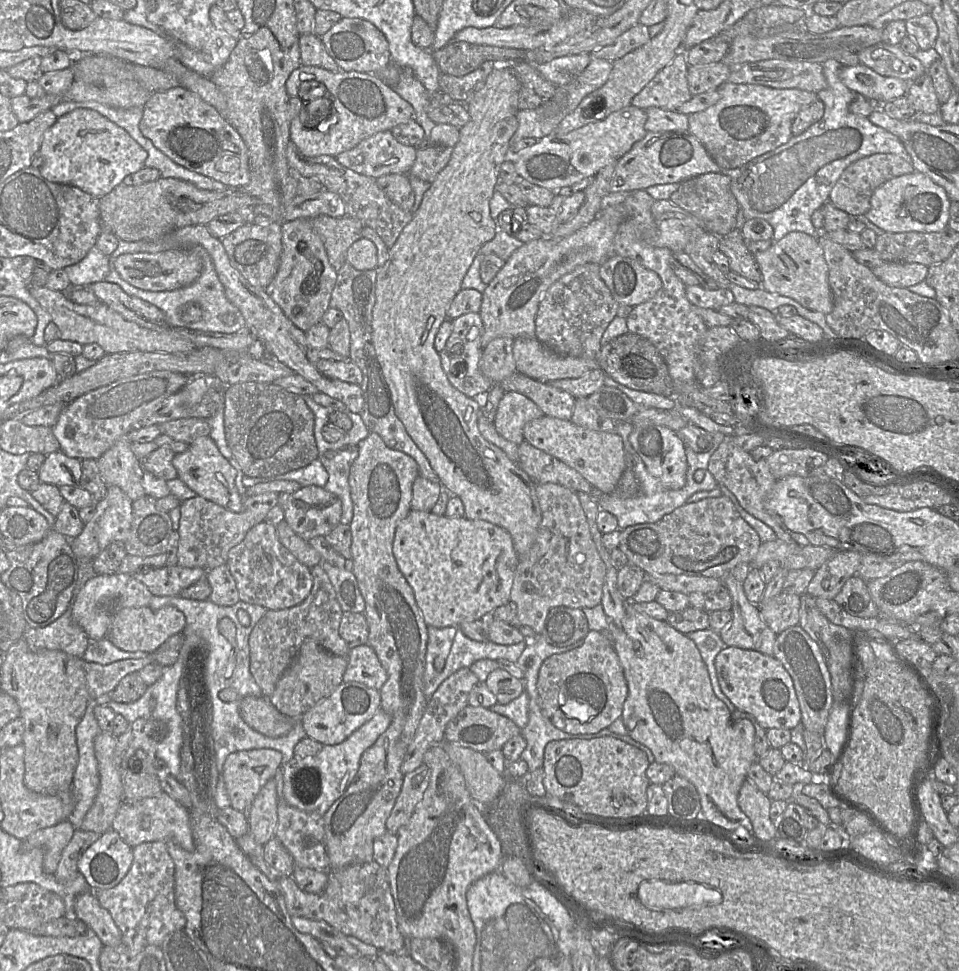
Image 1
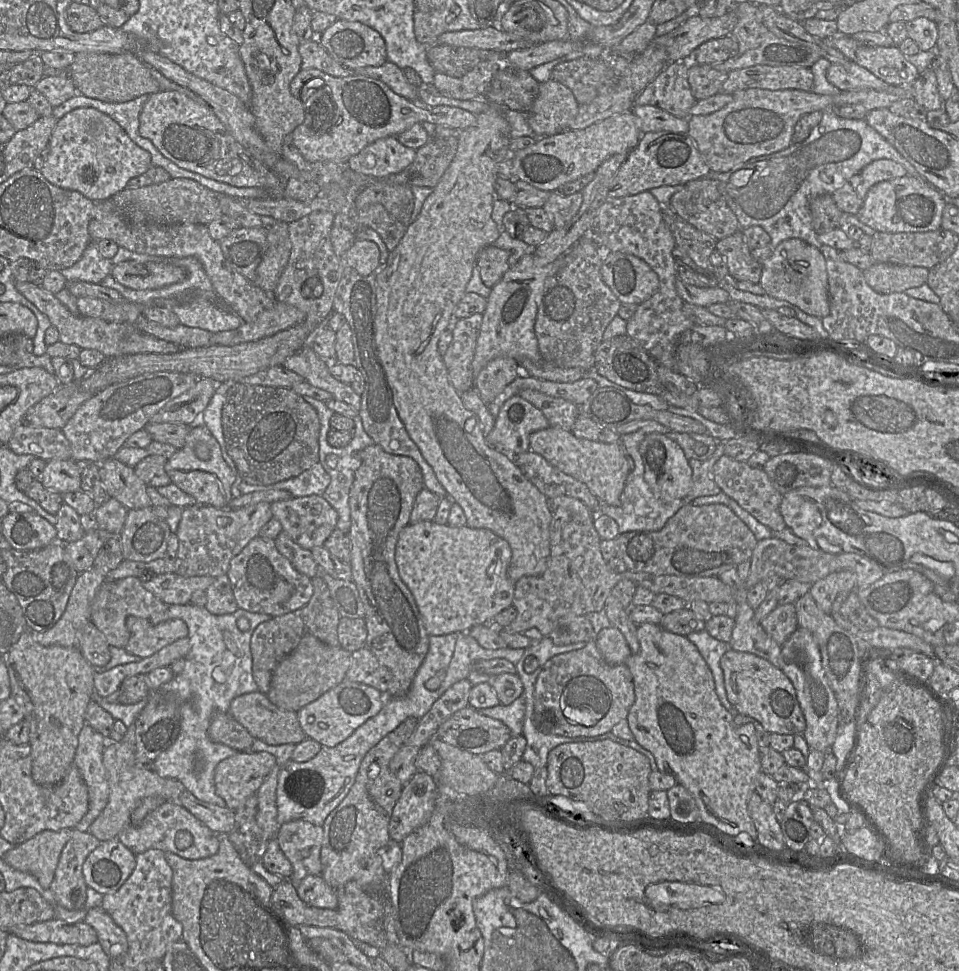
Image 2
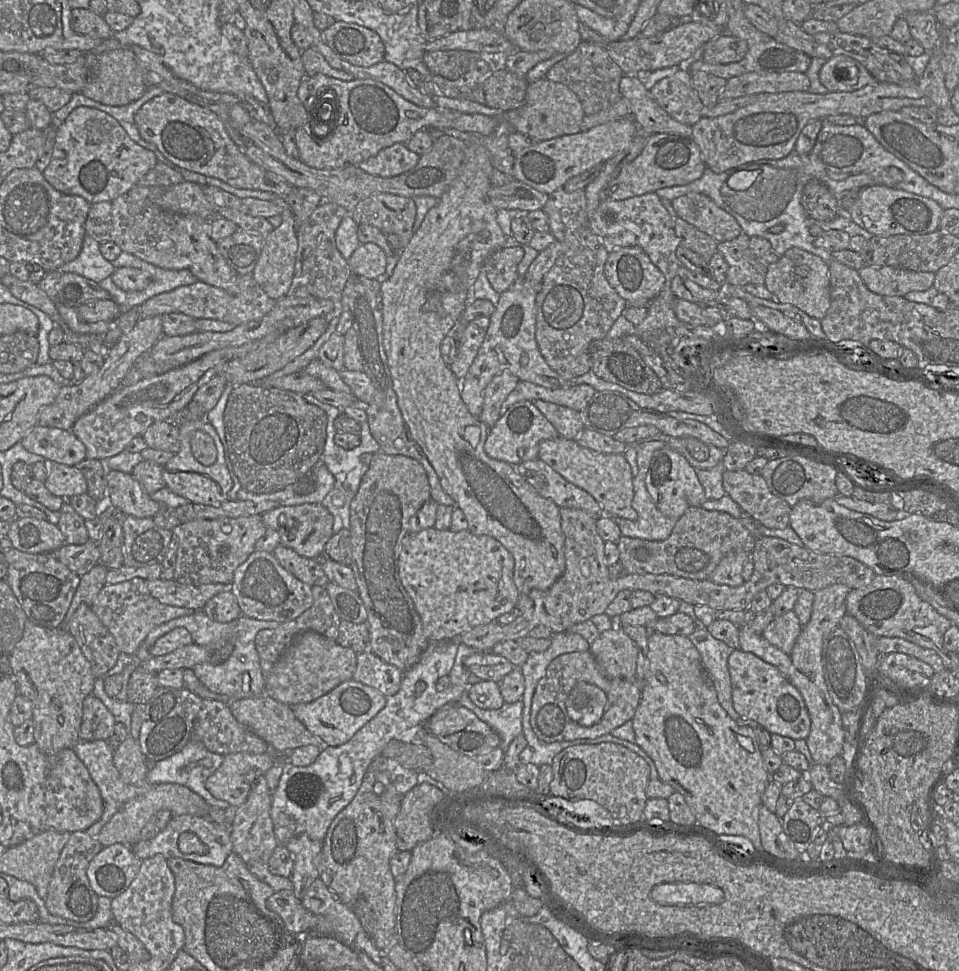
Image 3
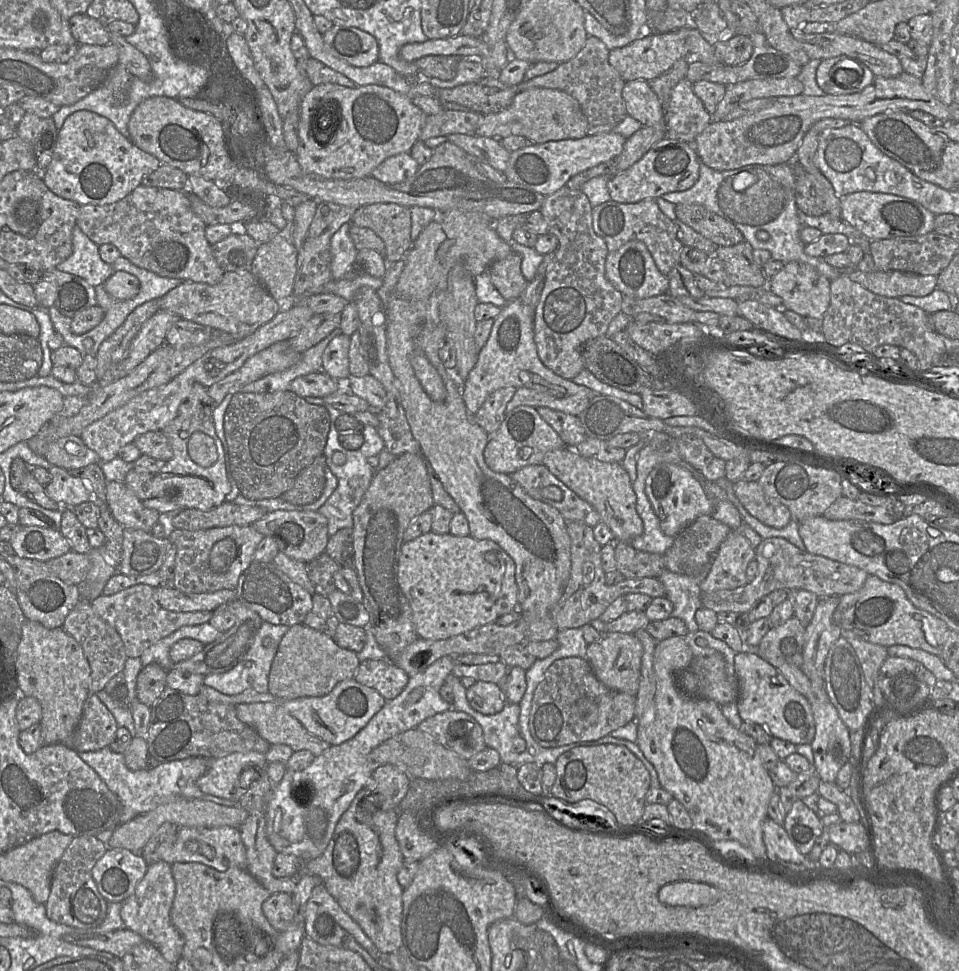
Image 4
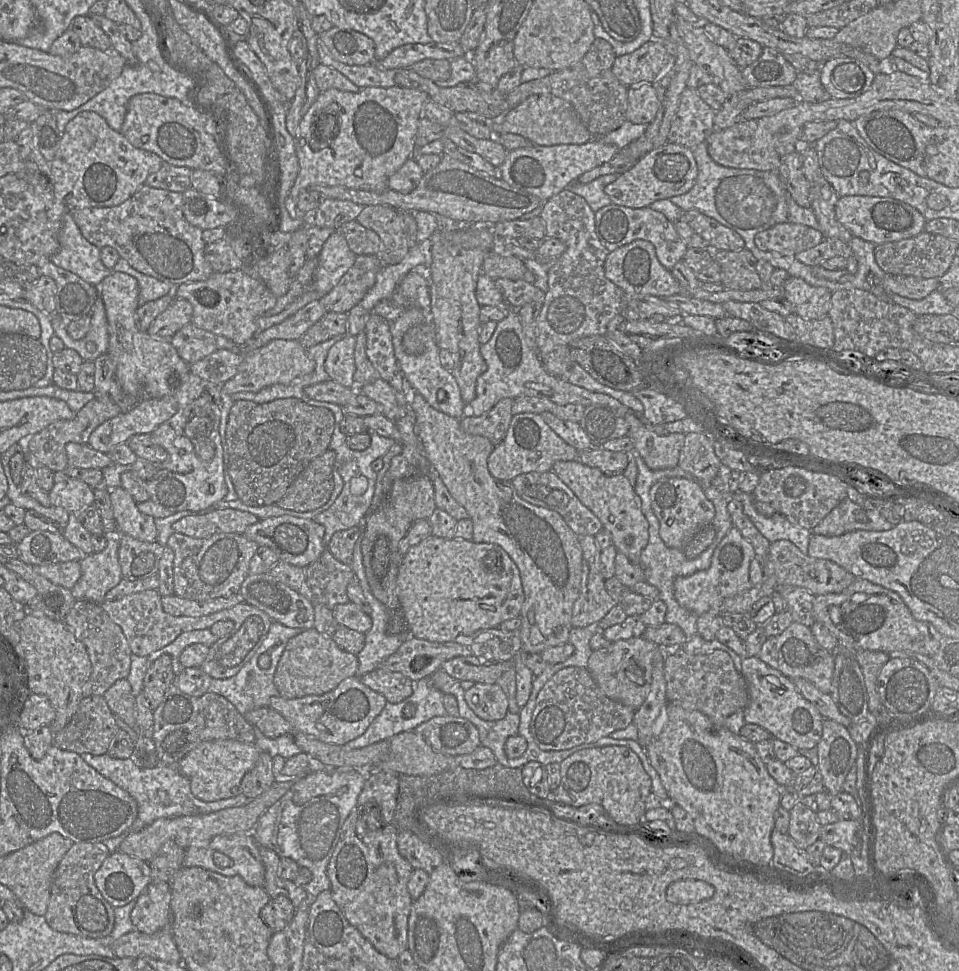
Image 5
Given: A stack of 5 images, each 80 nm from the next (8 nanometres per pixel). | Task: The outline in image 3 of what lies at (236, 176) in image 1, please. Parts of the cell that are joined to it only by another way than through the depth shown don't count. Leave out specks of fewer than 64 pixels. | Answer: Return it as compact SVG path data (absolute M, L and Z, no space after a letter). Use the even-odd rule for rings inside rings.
M164 92L147 101L135 114L134 121L141 138L155 145L180 168L217 178L235 188L271 192L282 198L295 188L252 162L230 138L215 113L175 94Z

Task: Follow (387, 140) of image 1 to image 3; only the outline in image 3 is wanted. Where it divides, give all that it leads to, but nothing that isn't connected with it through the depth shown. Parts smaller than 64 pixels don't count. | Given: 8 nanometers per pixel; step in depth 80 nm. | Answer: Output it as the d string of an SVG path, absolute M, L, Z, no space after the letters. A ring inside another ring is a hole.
M396 143L361 162L358 167L371 175L389 178L401 175L414 168L419 157L418 154L410 151L406 144Z

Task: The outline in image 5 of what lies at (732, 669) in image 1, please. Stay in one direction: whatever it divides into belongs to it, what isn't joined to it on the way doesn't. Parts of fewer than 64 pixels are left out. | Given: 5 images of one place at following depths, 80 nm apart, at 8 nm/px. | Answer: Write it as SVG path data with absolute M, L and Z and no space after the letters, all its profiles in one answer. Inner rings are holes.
M758 656L745 657L741 674L747 682L748 704L744 711L746 723L756 724L767 730L772 738L790 744L798 750L811 749L821 739L823 716L796 689L793 680L764 663Z

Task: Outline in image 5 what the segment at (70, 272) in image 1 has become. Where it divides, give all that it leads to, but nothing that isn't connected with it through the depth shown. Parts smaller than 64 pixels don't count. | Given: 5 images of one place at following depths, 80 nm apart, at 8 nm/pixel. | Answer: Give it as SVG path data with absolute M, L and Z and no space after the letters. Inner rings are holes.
M69 210L63 215L59 249L50 261L55 266L76 274L94 287L112 272L102 263L100 248L83 237Z

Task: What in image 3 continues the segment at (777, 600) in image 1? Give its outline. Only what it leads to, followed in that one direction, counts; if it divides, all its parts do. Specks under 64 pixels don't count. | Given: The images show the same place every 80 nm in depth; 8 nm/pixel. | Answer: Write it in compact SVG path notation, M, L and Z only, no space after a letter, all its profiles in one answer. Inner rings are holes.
M794 610L775 617L765 628L762 636L772 645L790 655L797 637L802 630Z

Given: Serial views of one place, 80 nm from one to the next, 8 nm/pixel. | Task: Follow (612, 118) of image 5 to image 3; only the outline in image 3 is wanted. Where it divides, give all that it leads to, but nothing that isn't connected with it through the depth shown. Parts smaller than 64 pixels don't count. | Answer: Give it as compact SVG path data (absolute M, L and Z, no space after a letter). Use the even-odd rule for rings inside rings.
M582 41L573 53L556 63L545 78L572 90L579 98L584 113L591 115L610 108L622 98L619 83L623 75L620 67L608 55L606 46Z

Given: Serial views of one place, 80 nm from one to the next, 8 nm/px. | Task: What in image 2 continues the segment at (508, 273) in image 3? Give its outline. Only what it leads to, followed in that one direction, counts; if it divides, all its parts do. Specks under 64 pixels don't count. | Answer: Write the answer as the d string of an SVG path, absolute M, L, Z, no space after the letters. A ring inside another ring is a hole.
M492 245L485 247L477 256L477 266L484 285L492 288L510 268L510 253Z

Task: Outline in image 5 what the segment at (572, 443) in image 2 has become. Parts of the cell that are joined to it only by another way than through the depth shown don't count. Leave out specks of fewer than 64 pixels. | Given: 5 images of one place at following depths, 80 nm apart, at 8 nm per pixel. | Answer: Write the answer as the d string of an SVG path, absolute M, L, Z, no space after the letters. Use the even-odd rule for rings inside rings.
M579 460L558 461L553 465L552 471L601 521L603 528L610 533L617 551L632 563L640 564L641 553L649 541L649 523L642 513L640 497L624 474L607 476Z

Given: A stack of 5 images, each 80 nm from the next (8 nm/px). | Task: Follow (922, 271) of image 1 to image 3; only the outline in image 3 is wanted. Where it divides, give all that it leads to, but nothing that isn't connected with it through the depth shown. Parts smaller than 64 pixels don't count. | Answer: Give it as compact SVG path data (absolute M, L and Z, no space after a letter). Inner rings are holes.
M864 266L858 273L873 293L901 296L913 291L925 291L933 286L935 273L917 272L893 266Z

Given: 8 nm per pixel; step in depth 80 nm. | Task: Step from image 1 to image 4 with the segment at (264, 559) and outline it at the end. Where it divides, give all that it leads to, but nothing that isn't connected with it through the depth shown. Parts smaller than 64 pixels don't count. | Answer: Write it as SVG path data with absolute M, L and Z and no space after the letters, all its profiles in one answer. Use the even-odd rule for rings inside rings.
M252 561L241 574L235 589L237 600L256 612L263 621L293 626L303 624L312 609L312 595L281 572L274 562Z

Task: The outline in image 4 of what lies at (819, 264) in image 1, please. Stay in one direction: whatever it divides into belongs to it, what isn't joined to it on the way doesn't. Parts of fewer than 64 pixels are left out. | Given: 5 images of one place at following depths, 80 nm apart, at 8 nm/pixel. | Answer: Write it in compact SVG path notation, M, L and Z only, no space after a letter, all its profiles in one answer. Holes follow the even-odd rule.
M791 261L766 286L782 299L784 309L804 318L822 319L830 304L830 282L812 266Z

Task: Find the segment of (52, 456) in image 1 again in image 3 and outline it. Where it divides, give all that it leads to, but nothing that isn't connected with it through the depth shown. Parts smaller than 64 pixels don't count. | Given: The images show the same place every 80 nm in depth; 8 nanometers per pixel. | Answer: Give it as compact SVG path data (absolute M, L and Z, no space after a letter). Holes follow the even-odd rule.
M49 463L49 474L45 487L55 496L66 501L73 496L87 493L87 482L83 474L75 467L61 463Z

